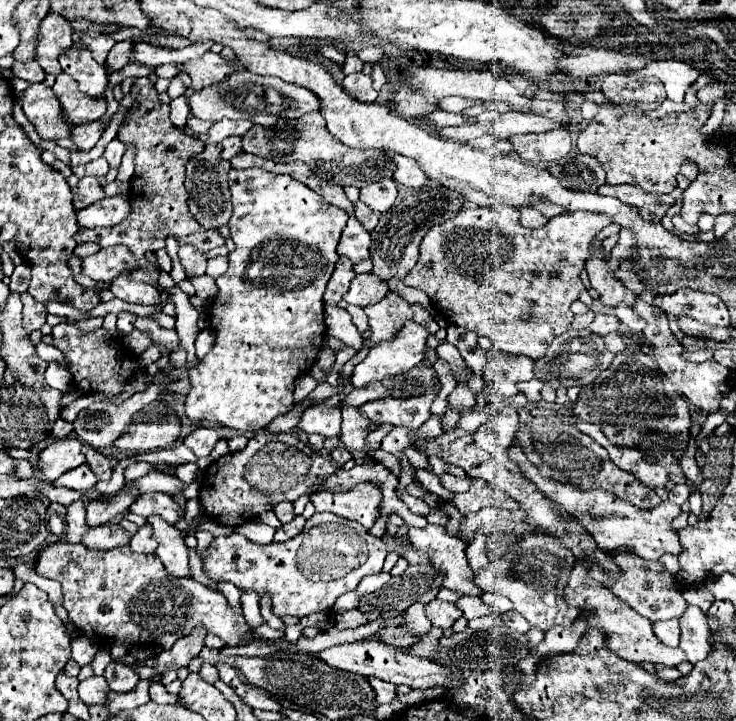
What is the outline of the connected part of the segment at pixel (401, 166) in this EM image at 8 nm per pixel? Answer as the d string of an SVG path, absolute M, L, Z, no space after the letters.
M393 155L393 161L397 165L397 173L393 175L395 181L403 183L405 187L411 187L411 189L423 189L427 187L429 179L427 175L421 173L419 165L415 165L415 161L411 161L409 157L403 157L403 155Z

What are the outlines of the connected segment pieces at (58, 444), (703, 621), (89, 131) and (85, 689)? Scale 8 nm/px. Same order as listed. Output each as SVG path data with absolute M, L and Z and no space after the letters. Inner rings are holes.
M55 439L51 445L39 451L37 469L49 483L53 483L57 477L61 477L61 473L83 465L81 447L83 445L79 439Z
M687 607L685 613L679 617L681 621L681 649L687 655L687 661L695 665L703 661L713 651L713 637L707 625L707 617L699 607Z
M95 121L91 125L81 125L79 129L71 131L71 141L75 143L75 147L79 151L87 153L99 141L99 135L103 133L103 129L105 129L105 125L101 125L99 121Z
M89 677L78 685L79 697L87 705L103 703L107 691L109 689L107 689L107 683L105 683L103 677Z

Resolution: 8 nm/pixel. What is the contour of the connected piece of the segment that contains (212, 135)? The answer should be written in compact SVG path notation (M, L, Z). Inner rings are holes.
M223 119L223 121L217 121L211 129L209 129L209 139L205 141L205 145L217 145L221 143L225 137L231 137L231 135L239 135L243 137L249 129L251 129L251 121L231 121L231 119Z

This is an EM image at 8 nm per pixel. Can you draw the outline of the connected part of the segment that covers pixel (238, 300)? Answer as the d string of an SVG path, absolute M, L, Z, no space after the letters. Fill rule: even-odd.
M231 169L229 171L229 189L233 193L233 215L229 219L229 229L231 229L231 239L235 241L237 249L229 253L229 269L223 277L217 279L219 295L213 299L213 305L209 307L209 321L211 321L211 331L215 333L215 345L213 349L203 357L200 363L189 370L189 381L191 381L191 391L185 397L185 417L193 425L207 425L207 427L229 427L239 433L245 431L259 431L265 429L267 423L271 423L275 417L289 413L295 407L293 401L293 383L295 379L303 373L303 367L311 369L311 365L317 359L319 349L323 347L325 341L325 329L323 329L323 265L337 265L339 255L337 255L337 243L341 237L341 231L347 225L349 215L341 209L335 209L329 205L321 195L317 195L313 189L303 185L301 181L289 177L289 175L275 175L269 171L261 169Z

